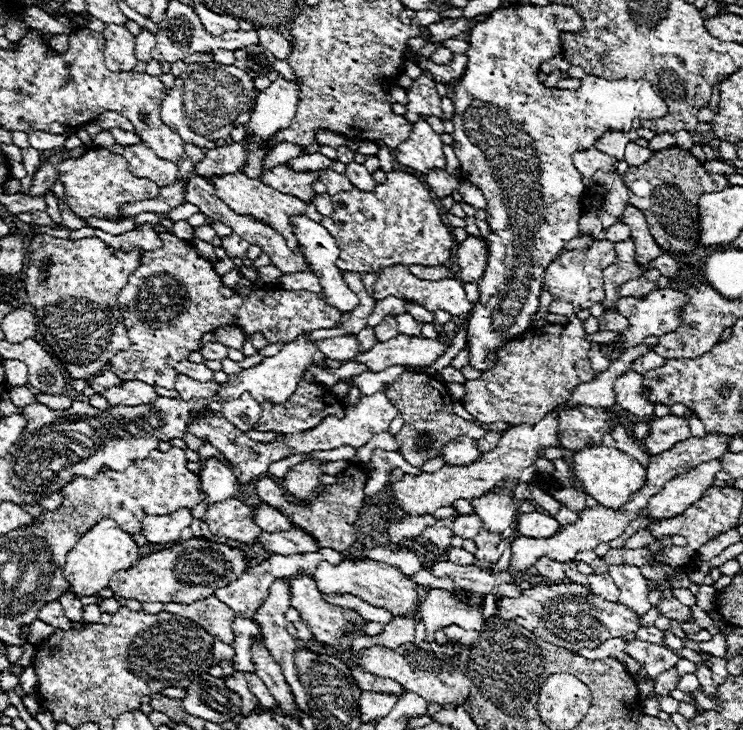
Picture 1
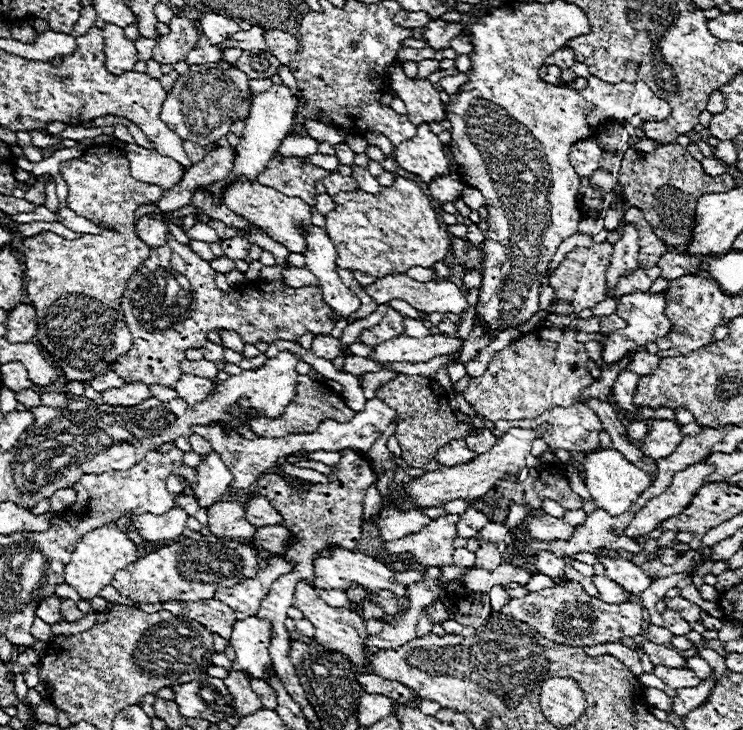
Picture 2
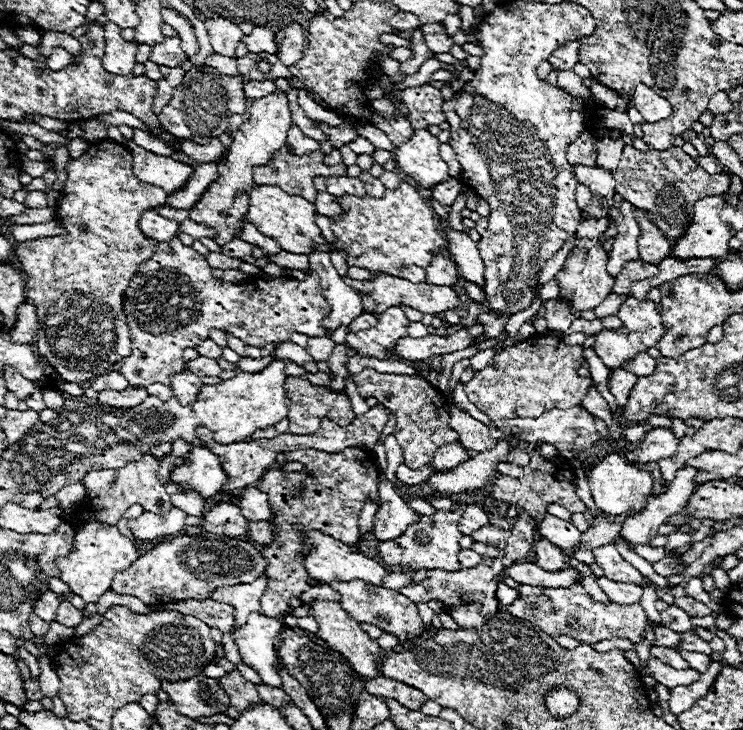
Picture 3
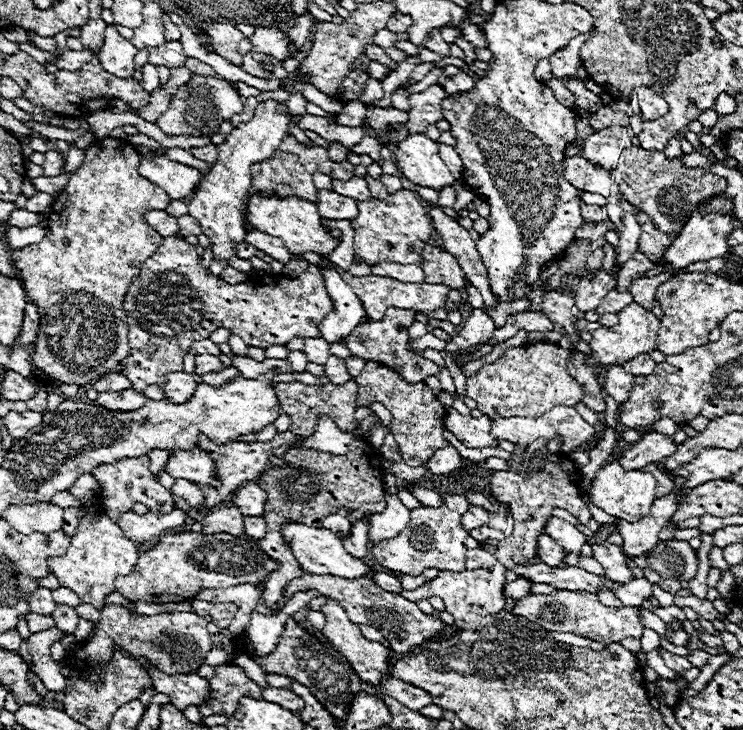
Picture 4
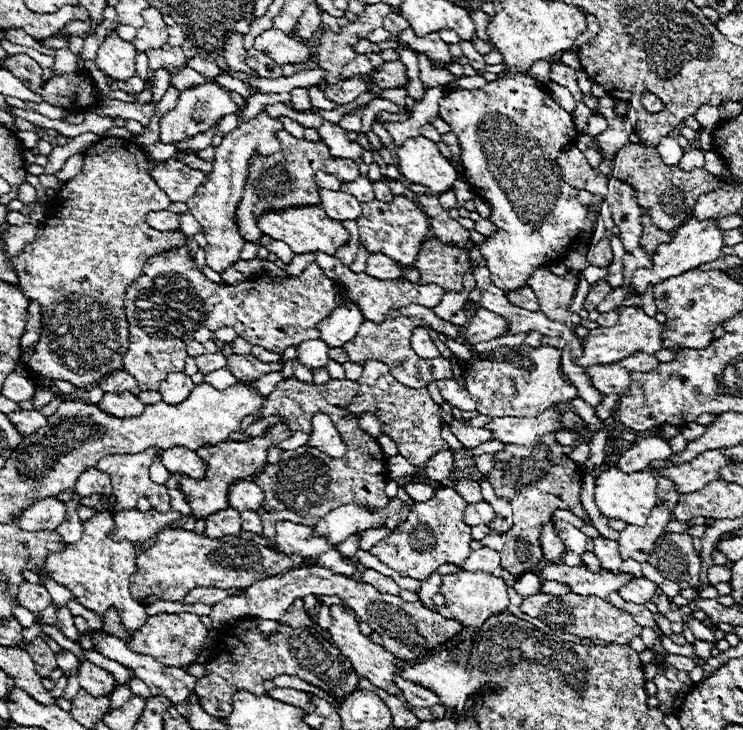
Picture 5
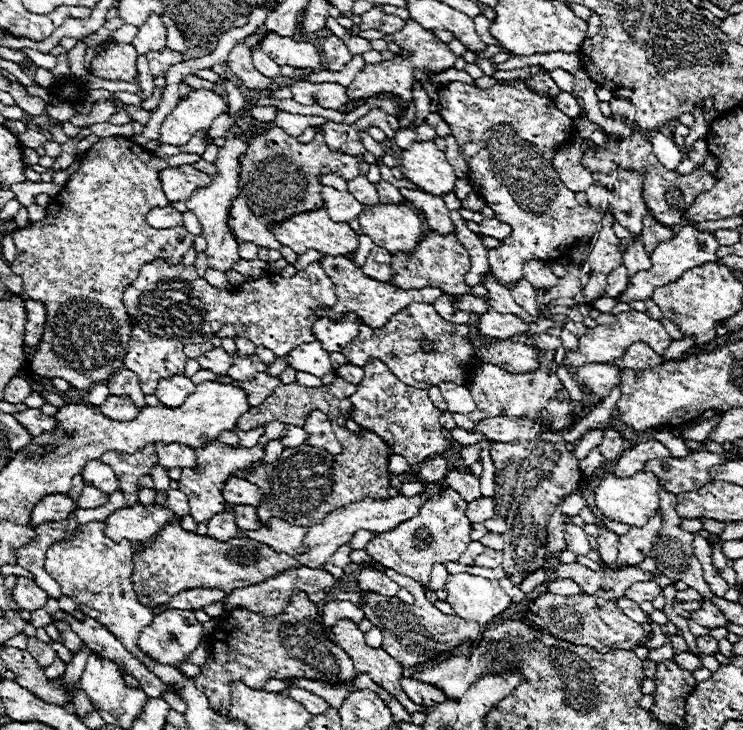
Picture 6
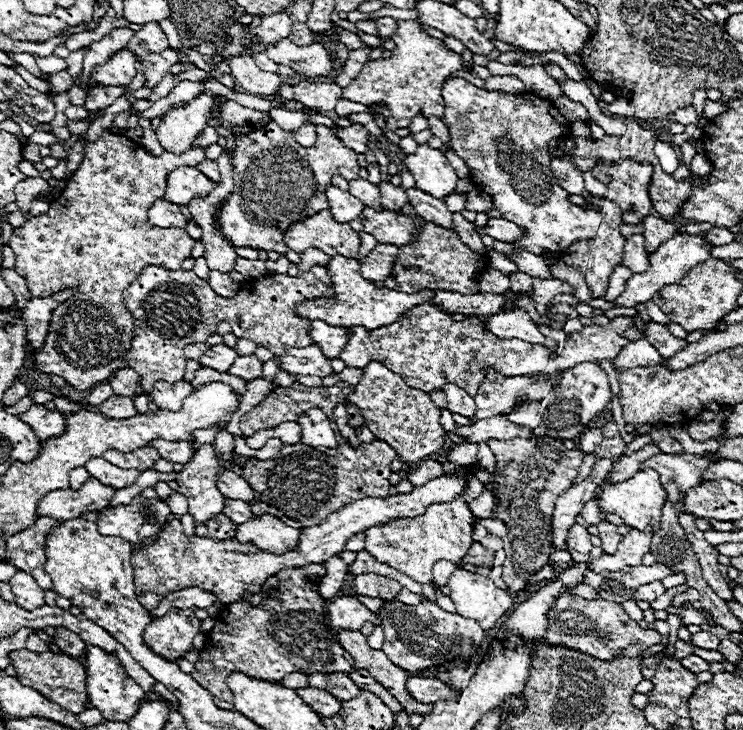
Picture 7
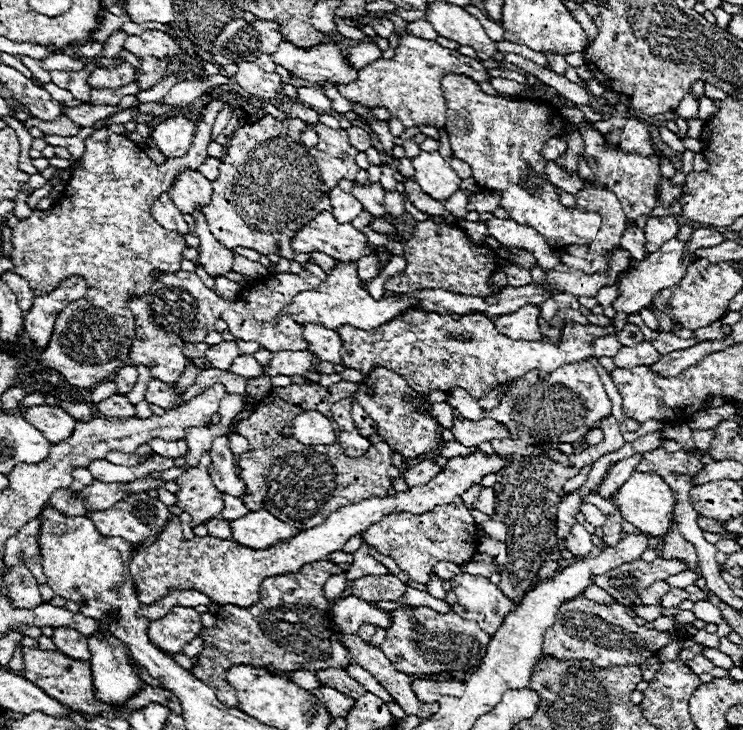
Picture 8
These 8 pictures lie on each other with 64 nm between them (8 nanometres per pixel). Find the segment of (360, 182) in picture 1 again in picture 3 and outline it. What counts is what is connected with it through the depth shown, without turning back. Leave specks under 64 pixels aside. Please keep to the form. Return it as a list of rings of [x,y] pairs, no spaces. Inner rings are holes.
[[[362,172],[362,174],[360,174],[360,180],[364,180],[364,184],[366,184],[366,188],[368,188],[368,194],[370,194],[370,196],[384,196],[386,188],[380,184],[380,180],[378,180],[378,178],[370,176],[368,172]]]

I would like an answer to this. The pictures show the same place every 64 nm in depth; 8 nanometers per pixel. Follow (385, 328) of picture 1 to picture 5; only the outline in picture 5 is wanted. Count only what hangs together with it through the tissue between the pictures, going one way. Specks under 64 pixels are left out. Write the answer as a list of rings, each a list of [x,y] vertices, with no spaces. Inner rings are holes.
[[[410,304],[408,308],[400,308],[396,312],[388,312],[384,324],[364,322],[360,326],[360,332],[348,344],[344,344],[344,352],[356,364],[364,364],[366,360],[382,360],[384,364],[390,366],[390,370],[396,376],[396,380],[400,380],[404,386],[410,386],[410,388],[426,388],[430,382],[444,380],[444,378],[454,378],[452,360],[450,358],[438,356],[438,358],[426,360],[426,358],[420,358],[412,350],[410,338],[412,338],[412,332],[418,326],[430,328],[430,330],[434,330],[438,334],[444,334],[444,336],[448,336],[448,338],[452,338],[456,342],[462,340],[462,332],[464,332],[462,326],[454,326],[454,324],[450,324],[446,320],[440,320],[432,312],[432,308],[426,308],[426,306],[420,306],[420,304]]]

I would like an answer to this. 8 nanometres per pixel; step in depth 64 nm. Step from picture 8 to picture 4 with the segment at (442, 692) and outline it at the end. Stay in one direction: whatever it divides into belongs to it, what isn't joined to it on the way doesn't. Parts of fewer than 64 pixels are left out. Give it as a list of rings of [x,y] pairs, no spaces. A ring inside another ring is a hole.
[[[394,676],[384,678],[380,682],[380,686],[376,686],[376,688],[380,692],[384,692],[386,696],[392,696],[392,698],[400,700],[404,706],[408,706],[410,710],[416,710],[416,712],[420,708],[424,708],[424,706],[428,706],[428,704],[434,702],[432,696],[428,692],[424,692],[422,688],[416,688],[416,686],[408,684],[408,682],[402,682],[402,680],[394,678]]]

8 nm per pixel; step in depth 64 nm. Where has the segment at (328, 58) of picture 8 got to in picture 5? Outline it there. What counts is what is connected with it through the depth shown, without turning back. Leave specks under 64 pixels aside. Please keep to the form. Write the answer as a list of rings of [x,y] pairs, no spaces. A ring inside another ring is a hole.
[[[266,30],[254,40],[254,48],[260,52],[268,52],[276,64],[306,64],[312,58],[312,52],[306,44],[296,40],[294,36],[286,36],[280,30]]]

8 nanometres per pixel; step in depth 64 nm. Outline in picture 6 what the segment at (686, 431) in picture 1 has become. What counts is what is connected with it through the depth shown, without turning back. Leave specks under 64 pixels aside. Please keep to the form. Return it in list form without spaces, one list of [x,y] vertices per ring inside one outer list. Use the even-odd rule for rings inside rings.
[[[646,440],[646,442],[634,444],[634,448],[622,452],[622,456],[618,458],[618,462],[614,466],[614,476],[618,476],[618,478],[632,476],[644,468],[644,462],[648,462],[656,456],[670,456],[670,452],[664,444],[660,444],[656,440]]]

